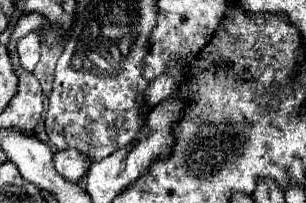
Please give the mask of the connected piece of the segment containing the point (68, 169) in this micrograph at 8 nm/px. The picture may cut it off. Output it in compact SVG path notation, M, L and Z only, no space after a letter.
M62 150L54 154L54 166L56 170L66 178L66 180L82 180L90 166L92 166L92 158L78 152L78 150Z

